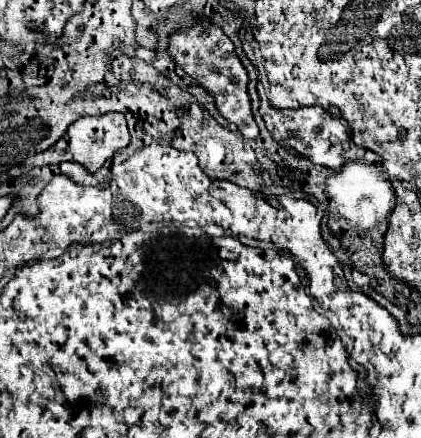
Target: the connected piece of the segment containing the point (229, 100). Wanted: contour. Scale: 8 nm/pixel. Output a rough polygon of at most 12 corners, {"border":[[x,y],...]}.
{"border":[[201,18],[169,36],[171,58],[215,96],[247,140],[259,136],[249,76],[223,30]]}

